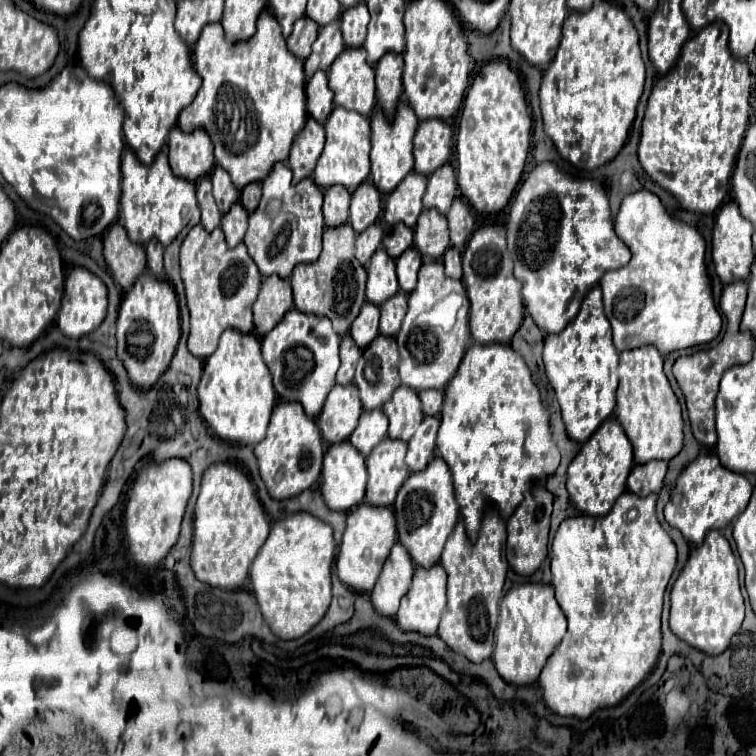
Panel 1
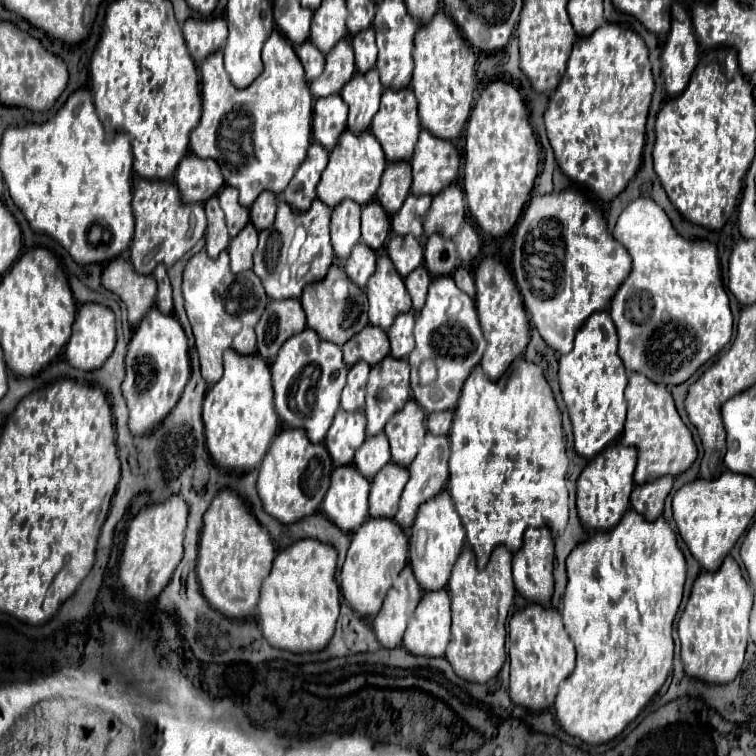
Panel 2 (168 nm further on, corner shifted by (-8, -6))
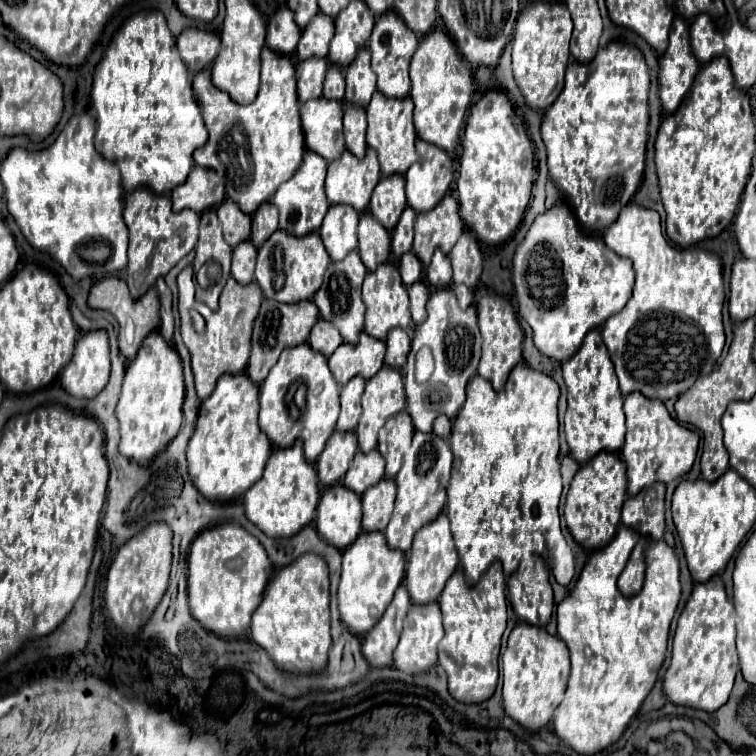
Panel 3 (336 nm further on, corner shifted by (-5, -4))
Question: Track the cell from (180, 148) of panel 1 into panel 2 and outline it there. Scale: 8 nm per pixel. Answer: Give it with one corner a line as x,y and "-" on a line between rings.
189,153
177,169
175,185
183,203
203,203
221,191
223,175
215,161

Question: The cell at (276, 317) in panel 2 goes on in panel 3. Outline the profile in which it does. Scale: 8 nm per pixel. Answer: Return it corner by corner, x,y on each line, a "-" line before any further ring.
264,299
260,313
254,321
254,331
252,331
252,353
246,367
246,373
250,375
250,379
254,379
254,383
260,383
262,379
266,379
266,373
278,361
280,353
286,347
294,347
308,339
308,333
316,319
318,319
318,307
310,299
294,303
294,305
284,305
274,299

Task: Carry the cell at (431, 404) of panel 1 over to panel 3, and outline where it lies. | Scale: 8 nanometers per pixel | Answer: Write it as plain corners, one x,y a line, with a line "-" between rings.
440,415
436,421
434,421
434,429
432,429
434,435
446,439
450,435
450,419
446,415

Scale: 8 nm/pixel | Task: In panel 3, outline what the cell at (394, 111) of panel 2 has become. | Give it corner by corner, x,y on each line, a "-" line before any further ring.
376,91
372,95
372,101
366,107
366,117
368,117
366,141
368,141
368,147
378,151
380,171
384,175
396,175
396,173
402,175
416,161
416,151
414,151
416,129
412,123
412,109
414,109
414,105
412,105
410,97
394,99
394,97
382,95
380,91

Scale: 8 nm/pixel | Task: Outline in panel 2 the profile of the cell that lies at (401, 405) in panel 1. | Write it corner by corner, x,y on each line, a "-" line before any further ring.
409,399
405,407
389,419
385,425
385,435
391,443
391,461
401,467
409,467
417,455
421,439
425,437
423,409

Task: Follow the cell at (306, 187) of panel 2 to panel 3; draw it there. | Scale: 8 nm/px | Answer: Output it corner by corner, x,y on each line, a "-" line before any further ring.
306,151
298,171
278,187
278,191
272,197
272,203
280,211
280,227
286,229
286,233
306,235
320,229
320,223
330,207
324,197
324,177
326,177
326,159
322,159
318,153

